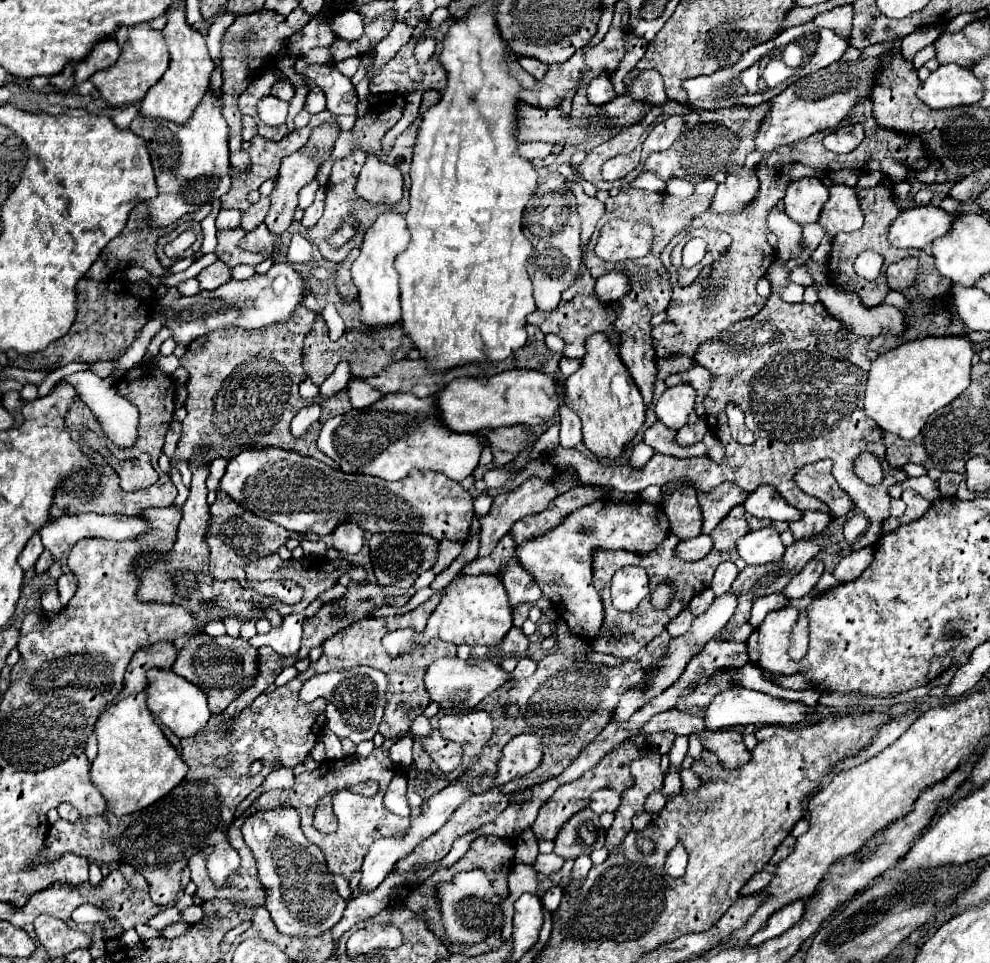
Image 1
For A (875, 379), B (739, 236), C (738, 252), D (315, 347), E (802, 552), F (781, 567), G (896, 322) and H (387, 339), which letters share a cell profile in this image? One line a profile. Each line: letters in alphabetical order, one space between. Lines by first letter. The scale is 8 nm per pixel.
A
B C
D H
E F
G

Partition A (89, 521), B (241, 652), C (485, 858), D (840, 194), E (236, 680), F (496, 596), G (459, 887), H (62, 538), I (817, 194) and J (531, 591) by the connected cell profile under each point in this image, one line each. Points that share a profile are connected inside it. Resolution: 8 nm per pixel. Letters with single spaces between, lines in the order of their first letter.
A H
B E
C
D
F
G
I
J

